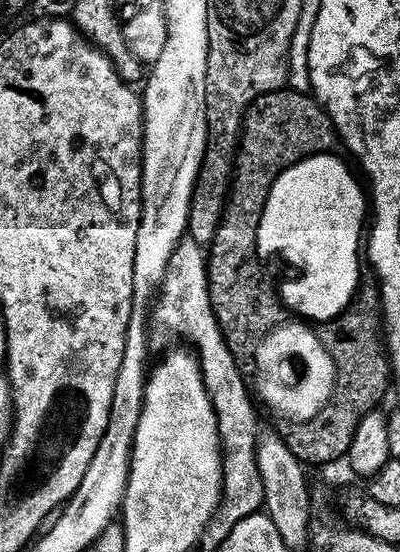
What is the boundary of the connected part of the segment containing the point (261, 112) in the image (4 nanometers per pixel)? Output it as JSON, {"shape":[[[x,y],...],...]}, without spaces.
{"shape":[[[291,88],[266,92],[255,98],[244,111],[230,193],[220,216],[220,228],[212,237],[206,254],[208,288],[215,294],[215,312],[226,342],[234,340],[237,346],[238,318],[234,318],[232,312],[248,314],[252,286],[236,286],[236,282],[244,282],[244,278],[236,278],[236,270],[244,270],[254,258],[256,229],[260,226],[260,217],[274,180],[286,167],[301,162],[309,154],[326,154],[335,151],[335,146],[338,146],[336,127],[311,93]]]}

